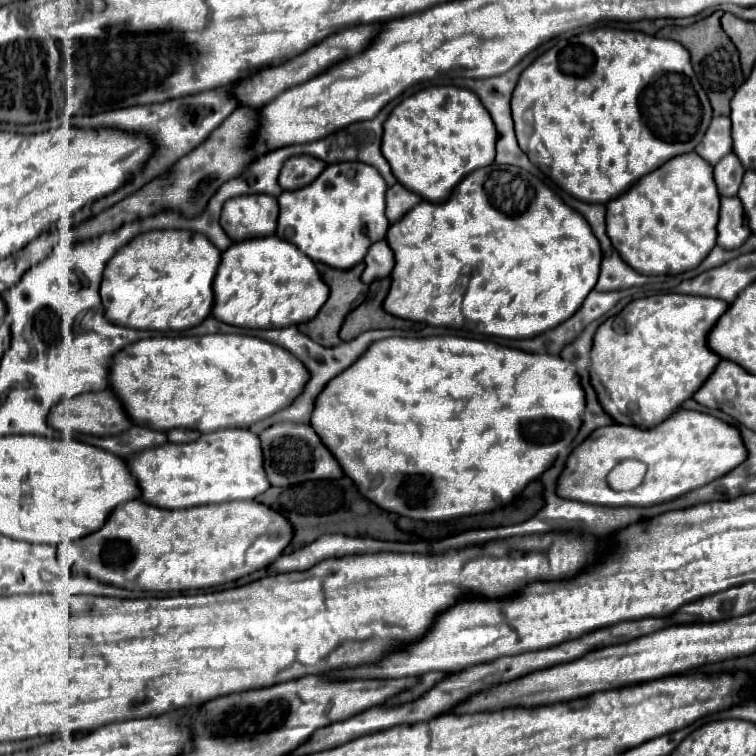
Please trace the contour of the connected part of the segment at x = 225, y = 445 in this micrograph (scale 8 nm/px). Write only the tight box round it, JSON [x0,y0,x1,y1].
[128,429,270,509]

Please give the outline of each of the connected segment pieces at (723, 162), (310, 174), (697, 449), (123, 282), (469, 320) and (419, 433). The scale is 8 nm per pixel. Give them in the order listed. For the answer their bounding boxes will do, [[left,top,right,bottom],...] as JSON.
[[714,153,744,197],[278,155,326,191],[558,409,748,507],[100,231,220,331],[384,163,602,339],[310,335,586,523]]

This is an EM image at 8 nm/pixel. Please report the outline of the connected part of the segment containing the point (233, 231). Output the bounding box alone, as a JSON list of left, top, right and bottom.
[220,195,278,241]

